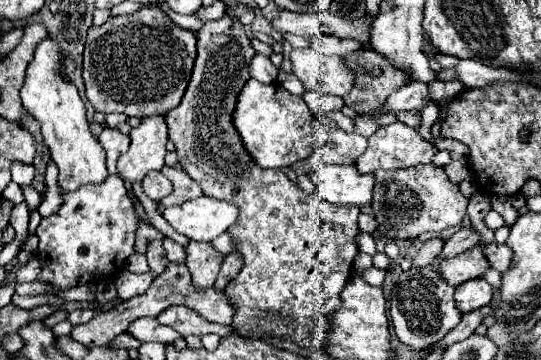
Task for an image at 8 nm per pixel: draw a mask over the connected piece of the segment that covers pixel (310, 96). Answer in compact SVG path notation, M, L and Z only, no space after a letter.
M305 92L303 98L311 106L313 114L317 114L317 116L323 116L325 112L333 112L333 110L343 110L343 106L345 106L343 98L327 96L327 94L317 94L317 92Z

